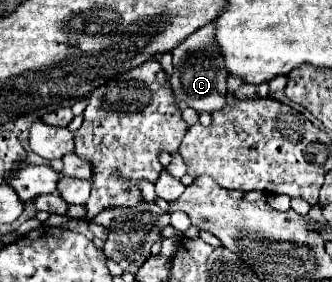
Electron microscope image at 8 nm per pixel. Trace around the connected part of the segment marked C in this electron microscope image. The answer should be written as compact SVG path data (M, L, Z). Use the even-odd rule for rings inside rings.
M210 23L194 31L194 35L190 35L172 51L174 73L170 77L172 91L180 101L184 101L188 107L196 111L208 111L208 113L222 109L226 105L226 79L228 79L228 71L222 59L222 49L214 39L214 31L216 31L216 25Z

